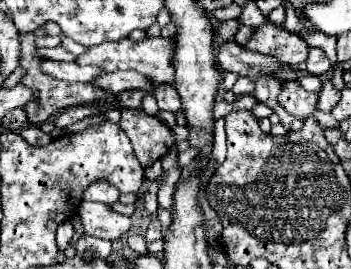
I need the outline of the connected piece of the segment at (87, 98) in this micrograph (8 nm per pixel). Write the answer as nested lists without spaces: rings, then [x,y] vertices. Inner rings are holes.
[[[20,35],[20,67],[24,69],[24,75],[20,79],[22,85],[28,85],[28,89],[32,89],[32,93],[36,93],[36,101],[30,101],[28,105],[24,105],[24,111],[28,115],[28,123],[32,125],[42,125],[44,121],[48,121],[48,117],[56,115],[58,111],[62,111],[64,107],[70,105],[84,105],[84,103],[92,103],[92,101],[110,101],[112,95],[98,89],[96,85],[88,85],[88,83],[66,83],[66,81],[56,81],[50,79],[48,75],[44,75],[40,71],[40,65],[36,63],[36,47],[34,47],[34,35]]]

